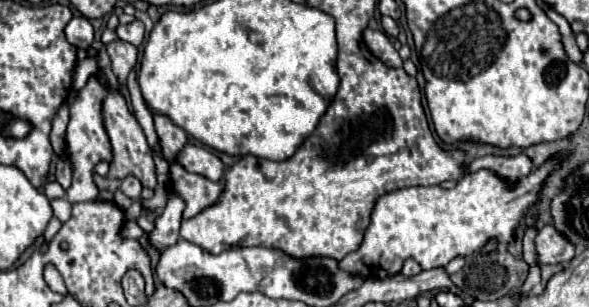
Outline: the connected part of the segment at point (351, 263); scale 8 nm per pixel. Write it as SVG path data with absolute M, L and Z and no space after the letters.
M557 158L547 160L539 170L521 178L513 188L509 184L505 186L505 182L497 178L493 172L479 170L473 174L465 174L449 190L441 186L427 186L427 188L413 186L413 188L403 188L403 190L393 190L389 194L383 194L381 198L377 198L373 206L371 224L365 230L365 238L361 246L353 254L347 254L339 262L339 266L347 274L357 274L363 280L385 280L385 278L391 278L393 274L399 274L407 258L415 258L423 270L431 270L437 266L447 266L455 256L471 256L479 252L481 246L493 236L499 238L501 242L509 242L513 238L513 230L517 228L519 218L529 206L535 204L537 192L543 180L547 178L547 174L555 168L555 164L557 164Z

